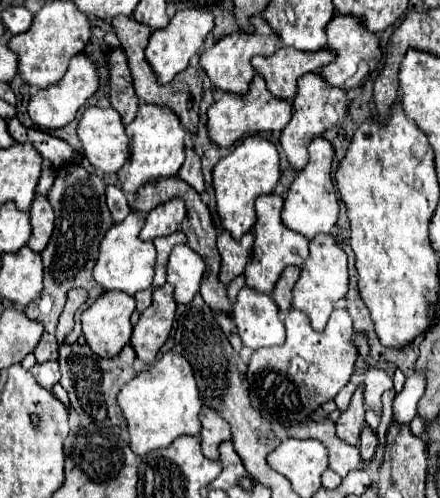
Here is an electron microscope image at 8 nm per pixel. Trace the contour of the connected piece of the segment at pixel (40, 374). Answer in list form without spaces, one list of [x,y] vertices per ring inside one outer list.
[[[48,361],[48,363],[36,363],[32,367],[34,377],[38,379],[38,383],[46,389],[52,389],[58,381],[60,381],[60,369],[56,361]]]

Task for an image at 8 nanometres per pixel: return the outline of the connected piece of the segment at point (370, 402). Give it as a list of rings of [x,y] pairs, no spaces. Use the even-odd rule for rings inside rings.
[[[370,363],[364,371],[364,401],[366,401],[366,407],[382,409],[380,395],[388,389],[392,389],[392,375],[388,375],[384,369],[378,369],[374,363]]]

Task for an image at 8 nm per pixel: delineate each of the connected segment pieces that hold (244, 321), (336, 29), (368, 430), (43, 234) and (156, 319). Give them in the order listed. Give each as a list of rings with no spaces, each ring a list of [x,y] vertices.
[[[244,287],[234,303],[232,319],[244,347],[260,349],[284,343],[284,323],[270,295],[258,295]]]
[[[334,15],[334,19],[326,25],[326,35],[328,35],[328,47],[336,53],[336,59],[322,67],[322,79],[332,85],[332,87],[344,87],[344,83],[358,71],[360,63],[366,63],[368,69],[376,69],[376,65],[380,63],[382,59],[382,51],[380,51],[380,45],[378,45],[378,39],[374,33],[366,31],[358,19],[354,17],[348,17],[348,15]]]
[[[364,425],[362,435],[360,435],[360,455],[362,455],[362,459],[370,461],[374,457],[374,453],[376,453],[376,447],[378,447],[376,431],[370,425]]]
[[[36,195],[30,207],[30,225],[32,225],[32,237],[28,241],[28,247],[36,253],[40,253],[54,229],[54,211],[50,207],[50,201],[46,195]]]
[[[166,283],[164,287],[154,289],[152,305],[146,311],[142,311],[130,337],[130,345],[142,363],[154,363],[158,349],[164,345],[172,331],[174,315],[174,289],[170,287],[170,283]]]

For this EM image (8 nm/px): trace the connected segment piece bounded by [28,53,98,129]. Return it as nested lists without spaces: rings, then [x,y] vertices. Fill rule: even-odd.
[[[76,55],[72,57],[64,77],[54,83],[54,85],[48,85],[46,89],[40,89],[28,103],[28,115],[30,119],[34,121],[36,127],[40,129],[58,129],[58,127],[64,127],[68,125],[74,117],[76,117],[76,111],[96,93],[98,89],[98,75],[96,75],[96,67],[94,63],[84,55]]]

